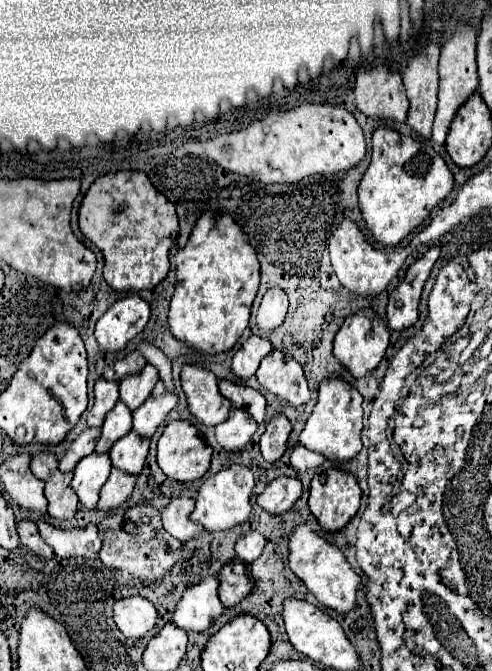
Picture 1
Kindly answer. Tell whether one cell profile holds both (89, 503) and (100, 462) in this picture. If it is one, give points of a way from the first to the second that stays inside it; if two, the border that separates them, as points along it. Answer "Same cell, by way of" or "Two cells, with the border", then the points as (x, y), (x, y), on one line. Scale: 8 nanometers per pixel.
Same cell, by way of (86, 483)

